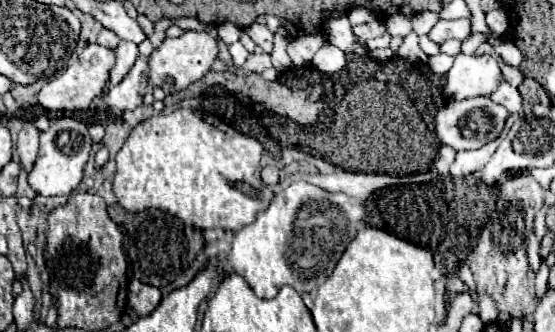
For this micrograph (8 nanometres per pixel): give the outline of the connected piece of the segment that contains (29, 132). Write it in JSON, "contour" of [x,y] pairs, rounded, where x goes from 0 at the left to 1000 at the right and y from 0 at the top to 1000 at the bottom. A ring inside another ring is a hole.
{"contour":[[[43,367],[40,392],[32,398],[29,452],[32,452],[36,488],[40,488],[47,518],[58,512],[58,494],[65,482],[65,464],[68,464],[68,410],[72,410],[72,392],[65,386],[61,367]]]}

